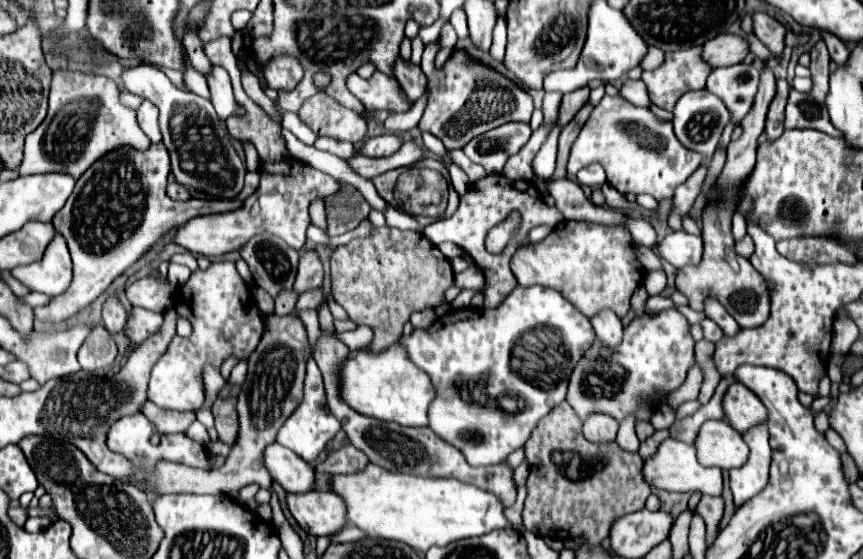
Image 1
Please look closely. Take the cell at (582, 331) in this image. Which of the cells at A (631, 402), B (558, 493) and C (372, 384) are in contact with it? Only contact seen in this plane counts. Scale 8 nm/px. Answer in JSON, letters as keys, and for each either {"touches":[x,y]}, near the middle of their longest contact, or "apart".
{"A":{"touches":[575,365]},"B":{"touches":[556,406]},"C":{"touches":[426,373]}}

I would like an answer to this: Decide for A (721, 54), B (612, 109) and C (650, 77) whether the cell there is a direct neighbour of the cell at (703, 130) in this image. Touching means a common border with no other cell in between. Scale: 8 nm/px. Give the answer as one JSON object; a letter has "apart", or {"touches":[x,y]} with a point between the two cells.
{"A":"apart","B":{"touches":[683,144]},"C":{"touches":[686,92]}}

